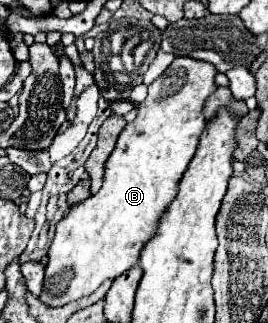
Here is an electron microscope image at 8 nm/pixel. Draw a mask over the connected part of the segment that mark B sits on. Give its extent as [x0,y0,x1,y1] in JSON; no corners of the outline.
[41,57,217,307]

